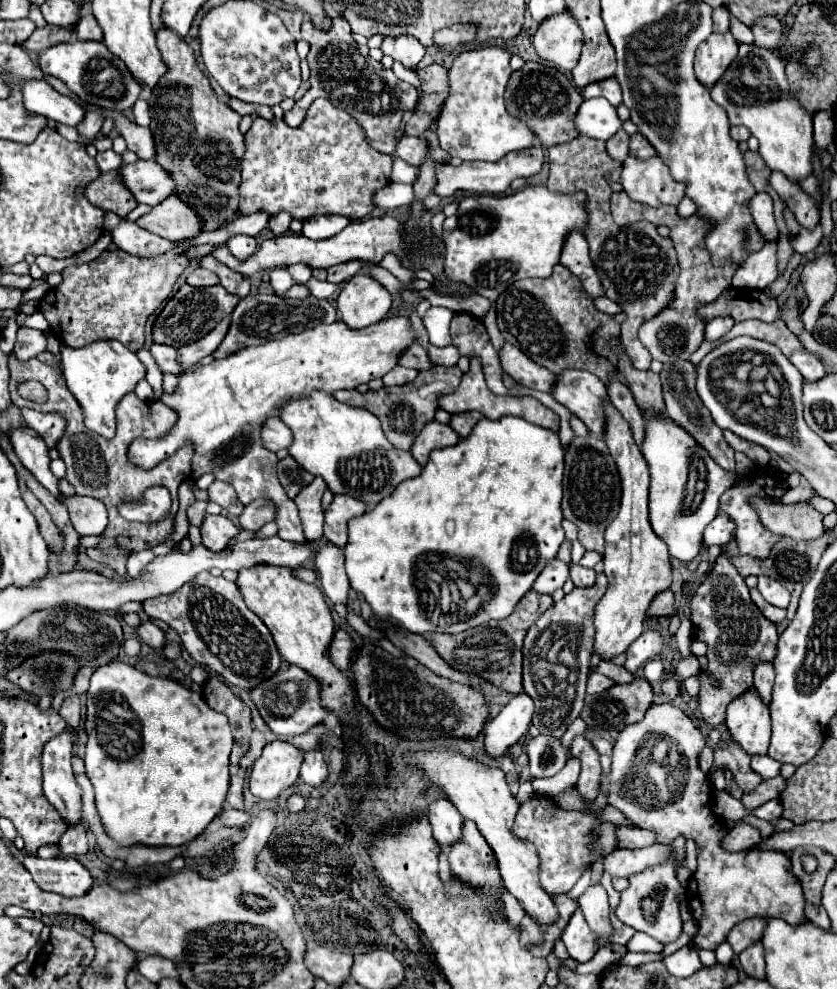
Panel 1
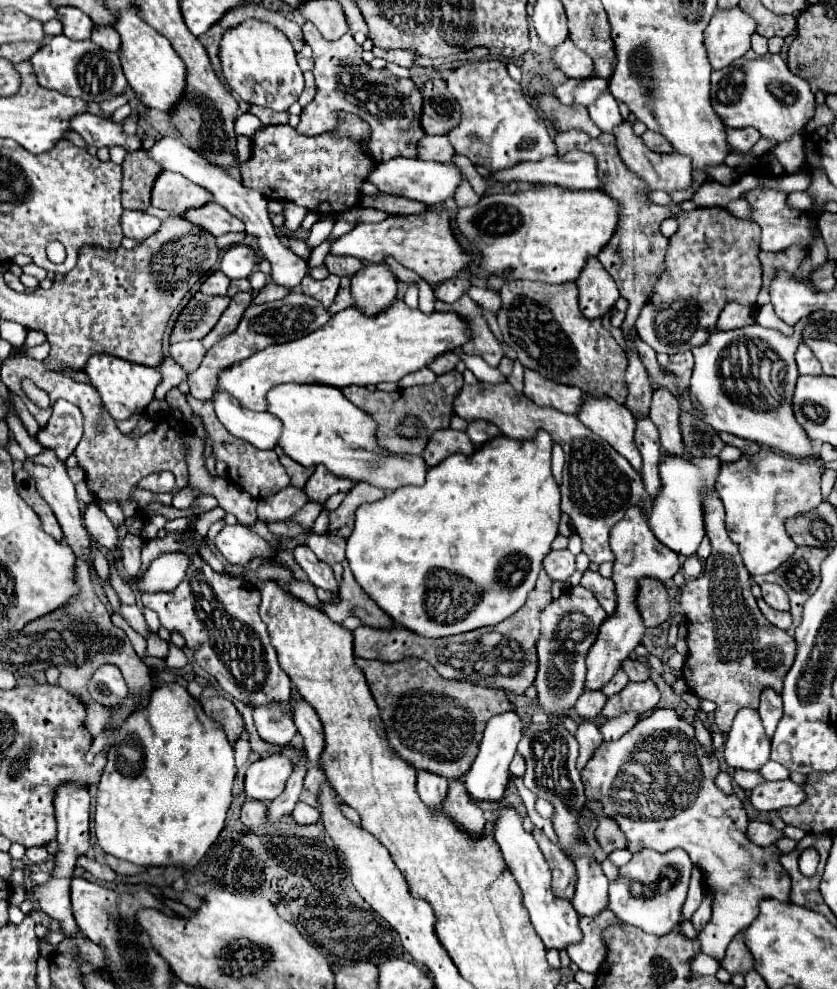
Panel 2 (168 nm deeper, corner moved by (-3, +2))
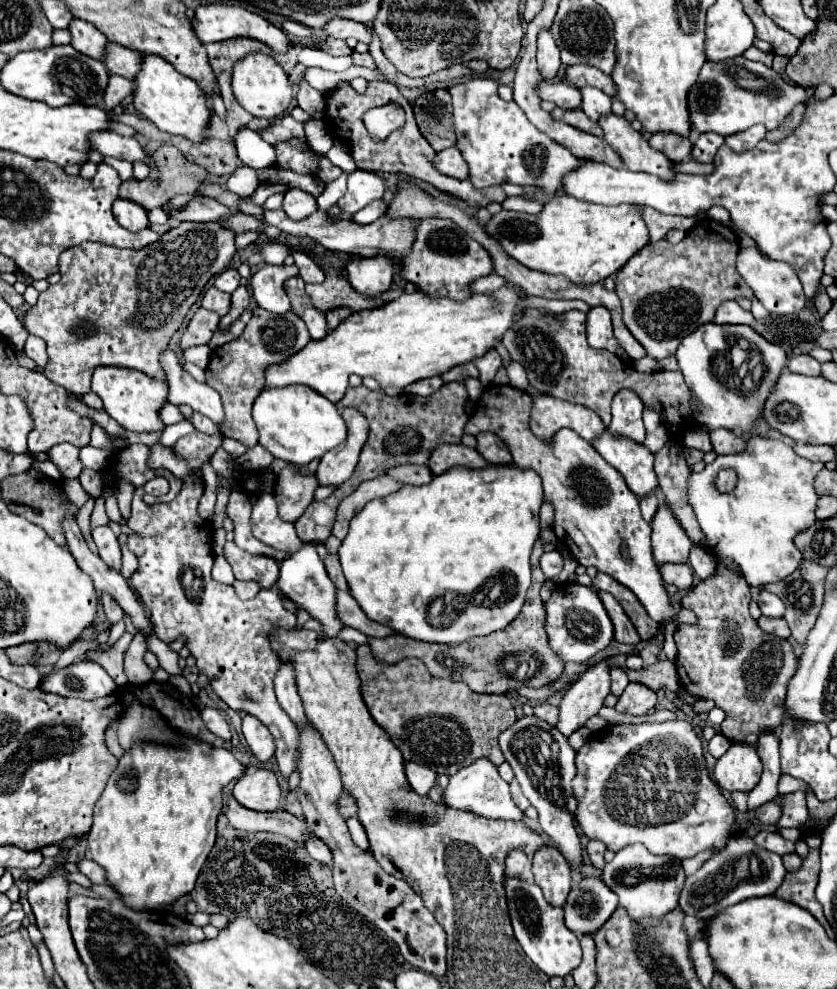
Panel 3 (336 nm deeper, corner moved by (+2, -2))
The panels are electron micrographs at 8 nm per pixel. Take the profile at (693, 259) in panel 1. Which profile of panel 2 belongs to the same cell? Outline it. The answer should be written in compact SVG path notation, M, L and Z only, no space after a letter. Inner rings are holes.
M718 206L680 212L674 218L680 224L680 228L670 238L670 246L666 252L666 272L654 286L654 296L642 308L636 322L638 336L656 352L666 352L670 356L702 346L702 342L706 342L706 338L710 338L710 334L716 330L716 320L722 308L728 302L738 302L746 306L756 304L756 296L762 286L762 268L758 260L762 230L758 224L754 224L752 220L736 218L730 212L726 212L726 208Z

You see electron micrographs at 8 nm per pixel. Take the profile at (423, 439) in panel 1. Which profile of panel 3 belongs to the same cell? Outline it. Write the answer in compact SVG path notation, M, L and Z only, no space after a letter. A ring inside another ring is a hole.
M441 444L437 446L437 450L431 454L429 458L429 468L435 476L455 468L455 466L465 466L465 468L487 468L489 462L485 458L481 458L481 454L473 448L467 448L463 444L455 446L455 444Z

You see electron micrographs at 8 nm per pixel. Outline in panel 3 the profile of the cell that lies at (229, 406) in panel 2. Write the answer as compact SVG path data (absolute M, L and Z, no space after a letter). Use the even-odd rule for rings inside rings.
M169 346L161 352L161 368L169 384L169 402L175 406L191 406L193 410L209 416L215 424L221 424L223 406L219 394L211 386L195 382L193 376L183 368L177 352Z

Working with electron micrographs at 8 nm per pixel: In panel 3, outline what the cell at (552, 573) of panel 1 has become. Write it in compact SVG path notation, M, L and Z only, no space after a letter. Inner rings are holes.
M557 550L545 552L545 554L541 556L541 570L543 570L543 574L545 574L547 578L557 576L557 574L563 570L563 558L561 558L561 554L559 554Z

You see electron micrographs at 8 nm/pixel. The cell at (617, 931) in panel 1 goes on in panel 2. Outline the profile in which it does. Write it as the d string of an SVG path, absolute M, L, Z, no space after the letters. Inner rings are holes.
M612 910L602 912L598 918L580 918L580 930L582 930L582 942L576 942L574 946L568 946L570 960L584 972L598 972L600 964L606 956L606 942L602 942L602 930L606 926L620 924L618 918L614 918Z

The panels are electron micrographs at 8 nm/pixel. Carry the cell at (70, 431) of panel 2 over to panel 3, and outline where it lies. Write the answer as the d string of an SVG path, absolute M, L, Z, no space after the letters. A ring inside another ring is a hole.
M57 444L47 454L51 462L55 462L65 474L65 478L77 478L81 474L83 466L79 460L79 448L75 448L73 444Z

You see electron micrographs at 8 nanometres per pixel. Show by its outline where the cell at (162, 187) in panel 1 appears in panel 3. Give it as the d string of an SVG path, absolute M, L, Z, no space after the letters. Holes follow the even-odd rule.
M193 198L187 208L173 214L175 220L191 220L191 222L217 222L233 216L233 210L227 210L221 202L213 198Z

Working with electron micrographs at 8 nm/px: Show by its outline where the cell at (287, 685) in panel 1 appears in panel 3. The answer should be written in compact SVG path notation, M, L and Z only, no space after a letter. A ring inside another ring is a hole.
M247 714L243 718L243 736L245 736L253 756L259 762L267 762L273 758L273 754L275 754L273 738L271 738L269 730L261 722L257 722L257 718L253 718L251 714Z

